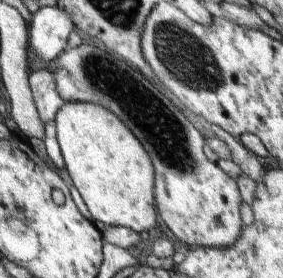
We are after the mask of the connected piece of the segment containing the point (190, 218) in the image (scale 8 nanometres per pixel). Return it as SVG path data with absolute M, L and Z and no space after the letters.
M81 44L77 48L68 48L62 52L57 58L52 62L53 67L50 68L55 73L56 85L58 93L63 97L65 102L92 102L95 104L102 104L102 107L107 107L110 111L113 111L114 115L117 115L134 133L137 135L137 138L141 141L142 145L146 147L147 152L151 155L151 160L153 161L153 166L155 169L155 202L156 207L158 208L158 213L160 213L161 219L159 220L163 228L171 235L175 236L182 243L187 243L190 248L227 248L233 245L234 242L238 241L238 238L243 232L243 222L242 217L240 216L240 204L243 202L242 197L240 196L240 191L238 190L238 184L234 178L230 178L216 162L210 161L206 158L204 154L204 144L206 143L206 134L200 135L200 131L180 113L178 107L174 107L170 103L170 99L158 91L144 75L140 75L138 71L134 71L126 60L122 61L122 58L116 57L116 53L109 51L108 49L99 49L98 47L92 45Z

